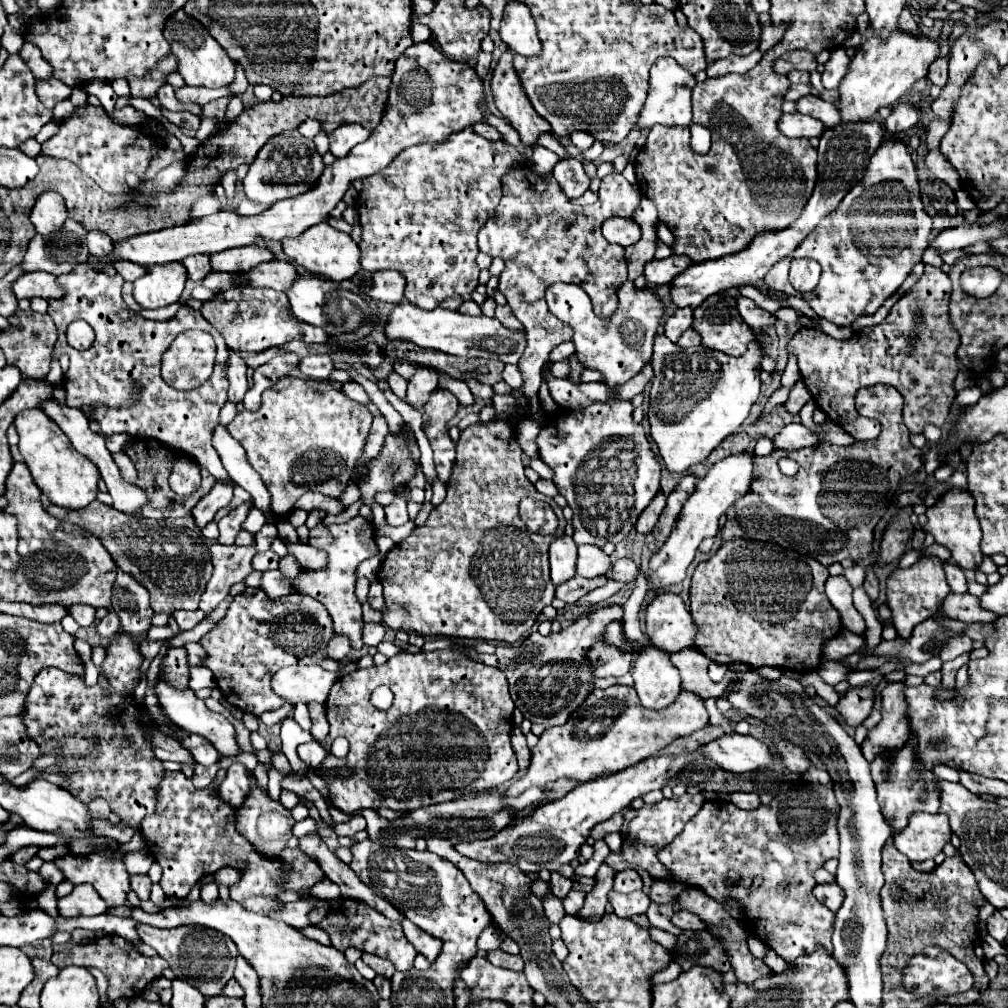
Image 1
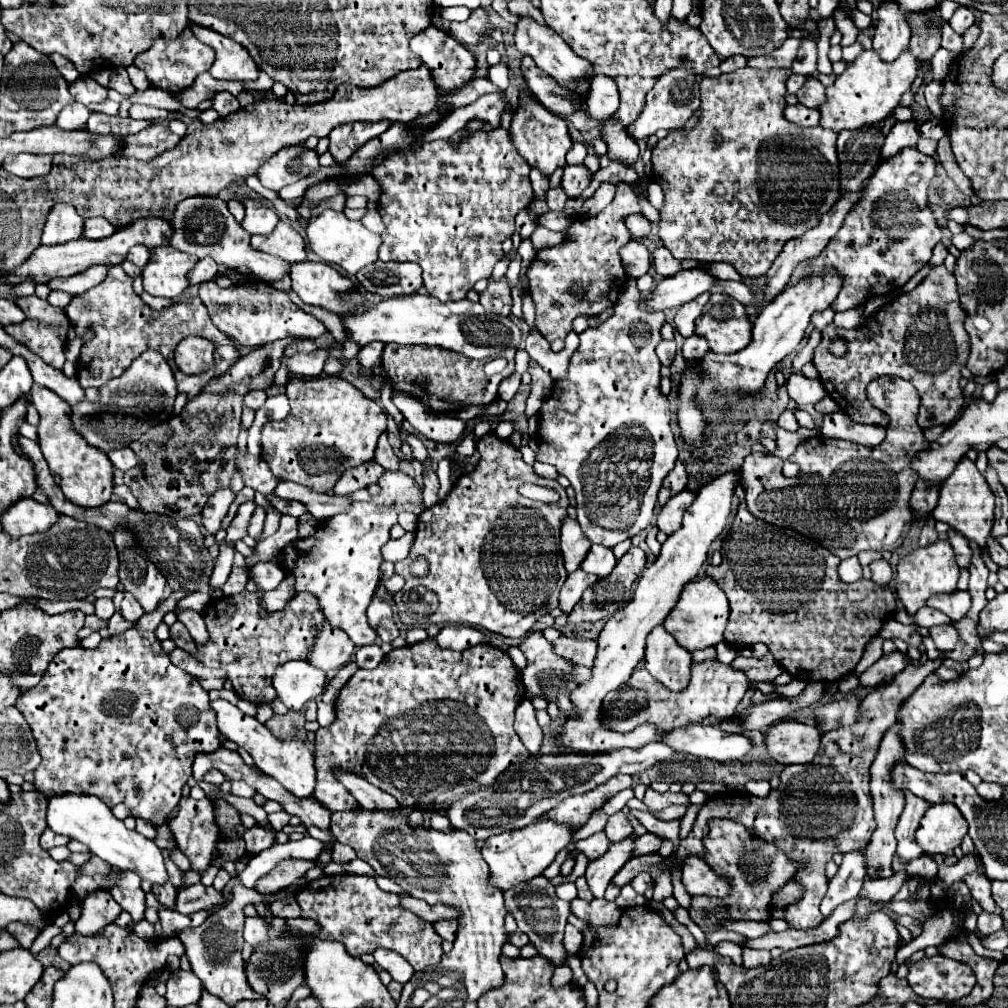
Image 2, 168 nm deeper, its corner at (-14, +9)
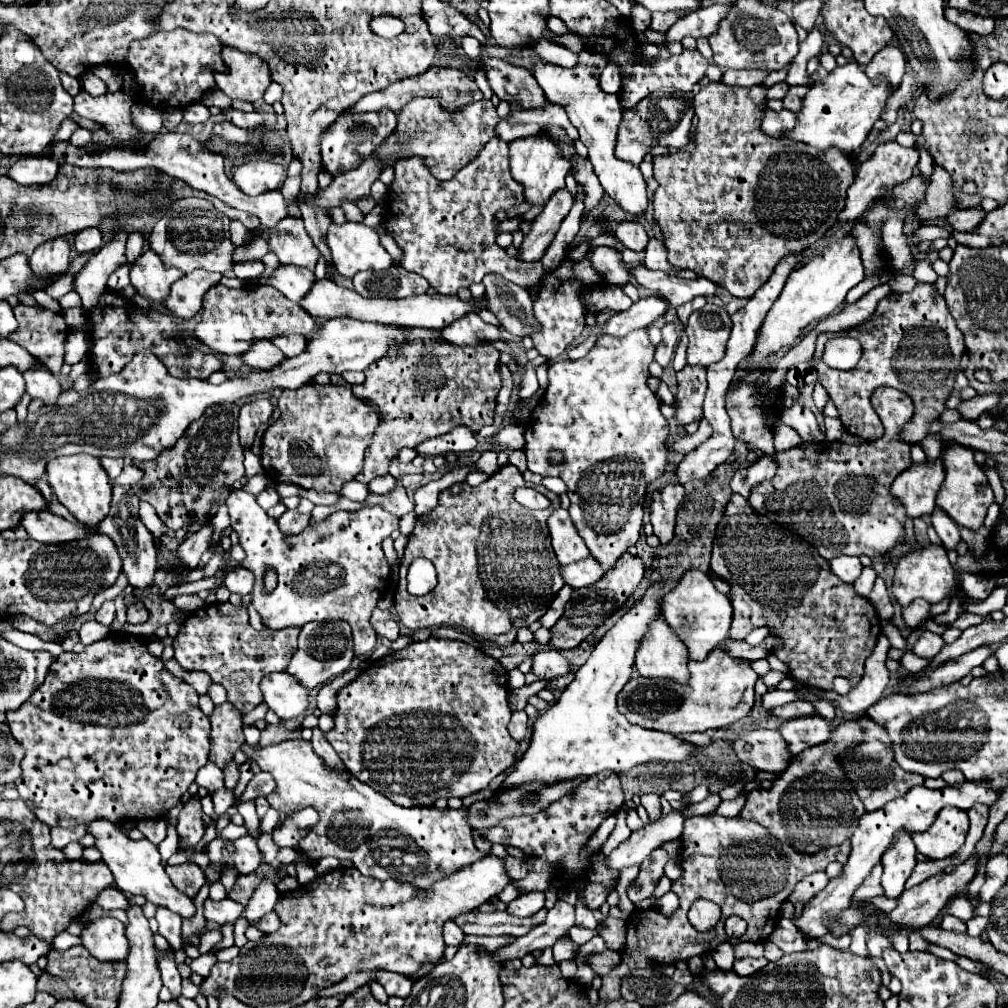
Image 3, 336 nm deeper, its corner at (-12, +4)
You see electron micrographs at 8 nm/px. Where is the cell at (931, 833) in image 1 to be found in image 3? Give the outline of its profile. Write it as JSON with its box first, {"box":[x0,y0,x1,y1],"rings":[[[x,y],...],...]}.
{"box":[913,806,967,858],"rings":[[[945,806],[945,810],[937,814],[929,830],[913,834],[913,842],[917,850],[927,858],[949,858],[963,846],[967,830],[967,812],[953,810],[953,806]]]}

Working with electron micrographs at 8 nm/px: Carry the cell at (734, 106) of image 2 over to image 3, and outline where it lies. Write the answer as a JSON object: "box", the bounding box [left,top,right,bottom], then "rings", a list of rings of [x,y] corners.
{"box":[653,82,855,298],"rings":[[[707,82],[699,94],[693,98],[693,108],[695,114],[699,116],[699,126],[697,126],[697,136],[695,136],[695,152],[669,152],[665,156],[655,156],[653,168],[655,168],[655,180],[659,182],[659,188],[653,194],[653,220],[663,232],[663,244],[667,248],[669,262],[677,268],[689,268],[695,270],[699,276],[705,276],[719,286],[727,288],[733,296],[737,298],[751,298],[755,290],[767,282],[769,274],[777,266],[777,262],[787,254],[787,252],[797,252],[805,250],[817,240],[821,240],[829,228],[837,222],[837,216],[841,208],[845,206],[845,196],[847,188],[855,180],[855,170],[851,166],[851,160],[841,152],[841,150],[817,150],[813,146],[805,146],[799,142],[793,142],[789,138],[769,138],[761,130],[761,114],[767,110],[767,90],[769,86],[757,84],[753,88],[741,88],[741,86],[723,86],[723,82]]]}

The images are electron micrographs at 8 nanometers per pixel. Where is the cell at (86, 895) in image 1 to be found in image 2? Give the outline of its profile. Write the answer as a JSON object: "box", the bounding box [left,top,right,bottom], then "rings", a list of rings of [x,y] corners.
{"box":[75,891,121,937],"rings":[[[103,891],[89,893],[83,901],[83,911],[75,923],[75,931],[85,937],[99,935],[107,925],[111,925],[121,915],[119,903]]]}

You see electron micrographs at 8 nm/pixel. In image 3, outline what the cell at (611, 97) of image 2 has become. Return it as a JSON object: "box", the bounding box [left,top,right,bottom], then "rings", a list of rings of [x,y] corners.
{"box":[601,62,621,92],"rings":[[[615,62],[607,64],[603,74],[601,74],[601,88],[605,92],[619,92],[619,86],[621,86],[621,76],[619,76],[619,66]]]}

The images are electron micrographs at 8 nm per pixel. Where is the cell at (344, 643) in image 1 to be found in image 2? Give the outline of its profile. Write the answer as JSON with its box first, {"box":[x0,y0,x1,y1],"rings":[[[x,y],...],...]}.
{"box":[307,621,355,671],"rings":[[[323,621],[317,627],[315,639],[307,647],[307,661],[323,671],[333,671],[349,663],[353,653],[355,653],[355,645],[347,637],[347,633]]]}

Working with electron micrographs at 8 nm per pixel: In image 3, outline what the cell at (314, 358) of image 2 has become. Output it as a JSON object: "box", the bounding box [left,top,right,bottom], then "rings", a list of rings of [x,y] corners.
{"box":[241,340,285,370],"rings":[[[261,340],[255,342],[251,350],[247,350],[241,358],[251,368],[269,370],[269,366],[277,366],[277,362],[283,362],[285,354],[281,354],[281,350],[277,350],[277,346],[273,346],[271,340]]]}

